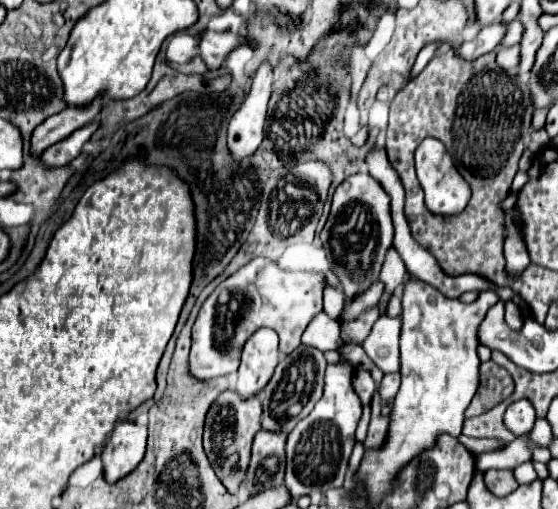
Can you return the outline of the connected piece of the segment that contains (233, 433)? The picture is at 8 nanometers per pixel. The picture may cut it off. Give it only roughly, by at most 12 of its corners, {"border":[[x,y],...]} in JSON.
{"border":[[222,391],[206,415],[204,451],[238,493],[262,403]]}

